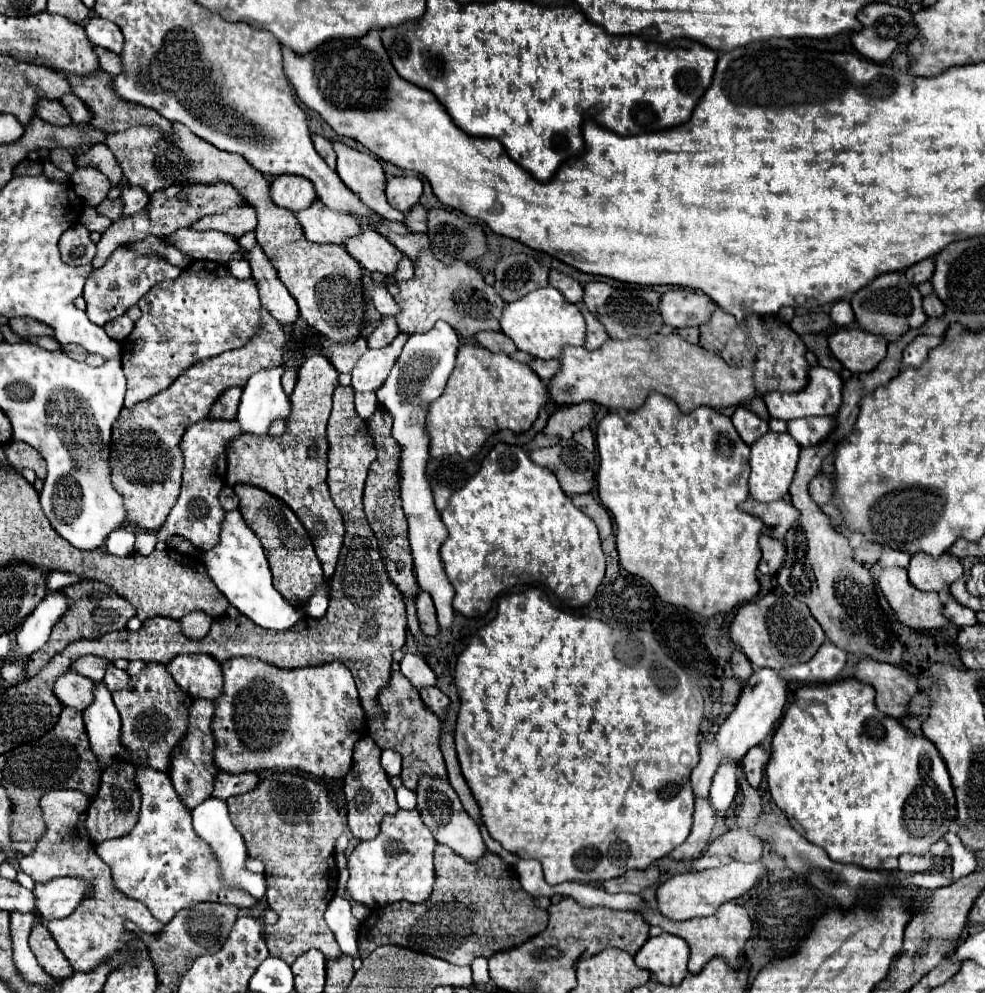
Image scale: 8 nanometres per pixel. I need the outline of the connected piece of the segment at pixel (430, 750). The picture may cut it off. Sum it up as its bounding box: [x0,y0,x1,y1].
[369,671,447,791]

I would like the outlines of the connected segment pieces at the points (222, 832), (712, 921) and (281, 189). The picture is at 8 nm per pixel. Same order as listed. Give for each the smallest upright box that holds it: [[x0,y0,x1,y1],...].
[[193,797,265,899],[653,901,751,973],[271,175,315,213]]

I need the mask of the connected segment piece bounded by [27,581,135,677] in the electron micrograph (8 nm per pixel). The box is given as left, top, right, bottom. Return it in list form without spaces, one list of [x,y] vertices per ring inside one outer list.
[[[79,581],[75,585],[63,587],[61,591],[69,599],[69,607],[67,607],[65,615],[61,615],[61,619],[53,625],[47,645],[41,651],[33,653],[33,657],[29,659],[27,677],[35,677],[49,663],[49,659],[55,657],[59,651],[63,651],[69,643],[77,641],[77,639],[95,639],[105,633],[119,631],[135,615],[135,609],[131,607],[131,603],[127,603],[123,597],[113,593],[113,589],[109,589],[105,583],[99,583],[99,581]]]

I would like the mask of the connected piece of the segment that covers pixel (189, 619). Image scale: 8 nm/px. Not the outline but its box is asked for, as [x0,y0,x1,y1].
[181,611,213,639]

